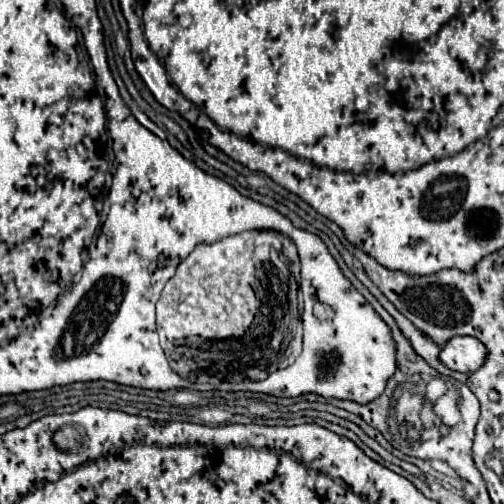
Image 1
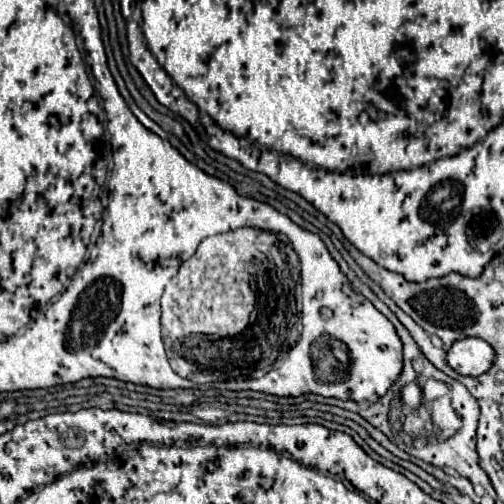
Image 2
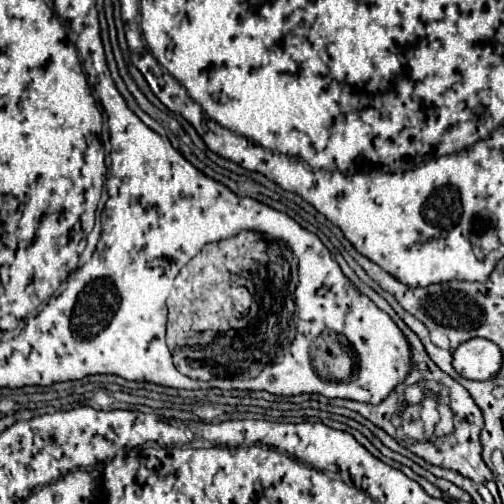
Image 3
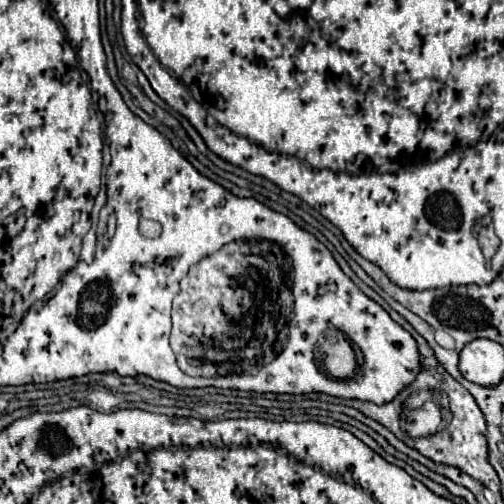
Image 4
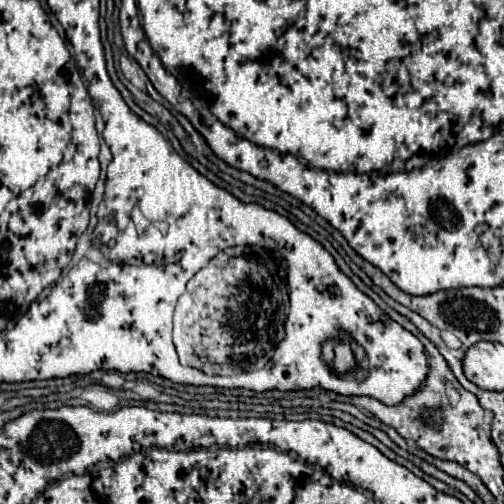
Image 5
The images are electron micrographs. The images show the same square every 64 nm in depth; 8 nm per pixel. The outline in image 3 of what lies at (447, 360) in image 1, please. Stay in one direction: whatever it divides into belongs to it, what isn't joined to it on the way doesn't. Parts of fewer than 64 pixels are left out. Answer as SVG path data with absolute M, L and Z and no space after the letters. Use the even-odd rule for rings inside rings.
M470 338L454 350L452 366L468 380L486 380L500 368L500 348L486 338Z

